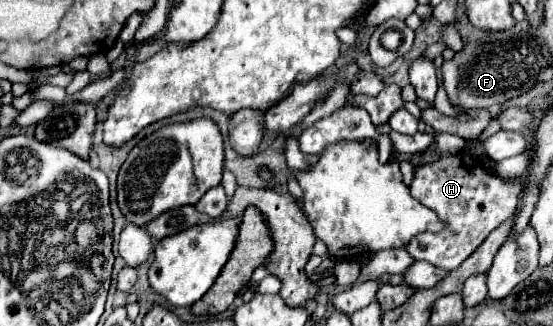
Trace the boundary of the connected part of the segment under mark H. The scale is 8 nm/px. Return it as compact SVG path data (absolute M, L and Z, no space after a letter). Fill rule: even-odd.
M456 153L440 155L430 163L416 165L410 193L422 205L434 209L438 217L448 223L448 229L442 233L420 233L414 241L410 241L406 251L416 261L426 261L444 271L454 271L470 257L470 253L474 253L474 249L478 249L478 245L482 245L490 231L516 213L522 189L518 179L506 181L476 163L468 153Z

